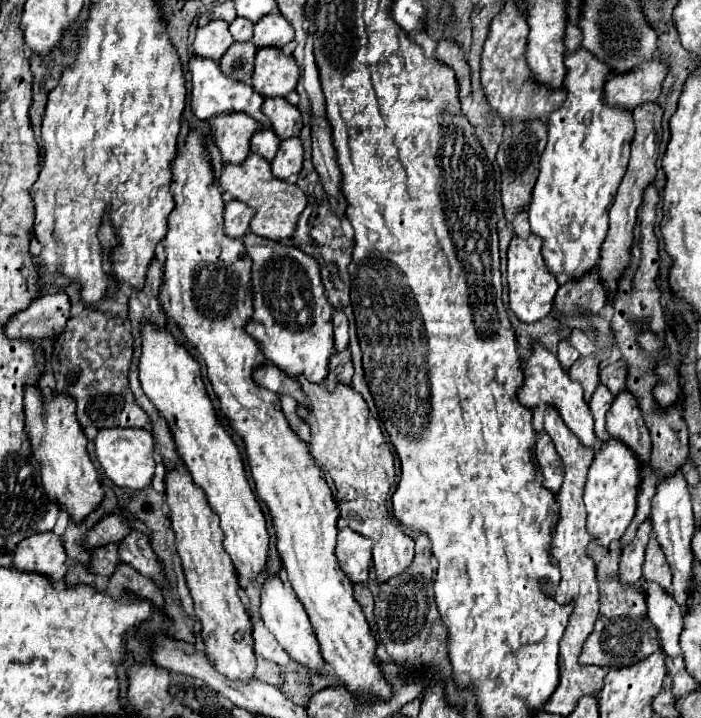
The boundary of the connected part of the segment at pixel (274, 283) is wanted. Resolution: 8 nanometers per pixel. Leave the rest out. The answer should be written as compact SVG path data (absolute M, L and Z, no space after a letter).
M252 232L244 236L244 246L246 246L248 256L252 258L252 282L254 282L254 288L252 288L254 290L254 316L246 324L246 332L260 344L266 360L270 360L278 366L276 368L274 364L264 364L262 368L258 368L252 374L252 378L262 388L266 388L278 396L288 394L298 404L304 404L302 386L294 378L306 376L310 382L322 384L328 376L328 362L334 354L334 338L332 338L332 312L334 312L334 308L328 304L328 300L324 296L324 286L320 280L318 262L312 260L310 256L306 256L304 252L300 252L292 244L282 244L282 242L274 242L268 238L260 238Z

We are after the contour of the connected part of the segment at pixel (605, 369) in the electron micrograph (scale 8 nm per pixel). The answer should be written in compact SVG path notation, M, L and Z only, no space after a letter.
M618 360L618 362L602 366L600 368L600 382L604 386L608 386L614 396L618 392L622 392L624 384L626 384L626 364L622 360Z

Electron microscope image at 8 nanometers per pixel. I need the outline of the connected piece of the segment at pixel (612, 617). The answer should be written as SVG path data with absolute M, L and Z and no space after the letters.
M614 540L610 546L600 546L598 542L588 544L588 556L596 562L598 586L600 586L600 614L594 626L594 632L588 636L580 664L598 664L602 668L624 668L648 658L652 652L662 650L654 626L642 626L646 620L646 594L634 584L622 584L618 580L618 562L620 562L620 540Z

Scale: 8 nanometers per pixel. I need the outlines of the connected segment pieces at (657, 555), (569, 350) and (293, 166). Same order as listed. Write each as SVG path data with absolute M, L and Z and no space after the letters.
M654 536L650 538L648 548L646 548L646 560L644 560L644 566L642 566L642 574L644 574L642 578L646 582L654 582L654 584L662 586L666 592L670 592L672 572L668 568L668 562L664 560L664 552L658 546Z
M562 340L562 342L558 344L558 360L560 360L560 364L562 364L566 370L568 370L578 358L580 358L578 350L572 348L572 344L570 344L568 340Z
M298 138L284 140L280 144L276 158L270 162L274 176L276 178L288 178L292 174L298 174L302 170L302 160L304 160L302 156L304 156L304 152L302 152L302 144Z

